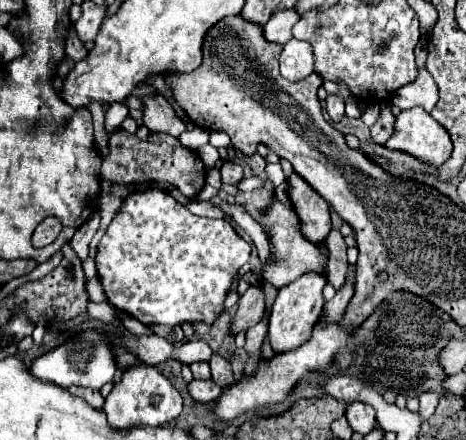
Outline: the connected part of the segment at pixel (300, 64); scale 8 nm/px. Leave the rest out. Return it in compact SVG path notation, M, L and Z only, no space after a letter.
M291 39L289 43L283 45L279 65L281 65L281 75L285 79L289 79L289 81L305 79L313 71L311 45L303 43L303 41L297 41L297 39Z

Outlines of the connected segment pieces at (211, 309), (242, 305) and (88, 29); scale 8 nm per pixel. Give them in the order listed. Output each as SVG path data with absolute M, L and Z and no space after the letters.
M149 187L129 193L119 213L113 217L103 239L99 241L95 267L103 285L107 301L141 321L143 325L183 325L183 323L207 323L213 325L225 311L225 297L231 291L233 279L239 269L249 261L251 245L237 235L237 231L225 219L197 217L177 203L169 191Z
M251 285L239 299L237 313L231 319L231 333L237 335L239 331L247 331L255 323L259 323L263 311L265 311L265 293L261 287Z
M83 1L81 3L81 19L75 23L75 31L81 37L83 43L93 41L103 19L107 13L107 5L95 5L93 1Z

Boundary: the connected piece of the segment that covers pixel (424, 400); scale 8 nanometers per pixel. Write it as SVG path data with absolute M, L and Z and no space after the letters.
M429 391L425 395L419 395L419 401L421 401L419 413L423 415L423 419L429 419L433 415L433 411L435 411L435 407L437 407L437 403L439 403L441 397L443 397L441 391Z

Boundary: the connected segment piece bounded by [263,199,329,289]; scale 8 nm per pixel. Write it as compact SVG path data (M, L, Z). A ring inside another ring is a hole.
M277 199L273 201L273 207L267 211L267 215L263 217L265 219L265 229L271 231L271 241L275 243L275 259L269 259L267 265L265 265L265 275L263 279L271 285L275 285L277 289L285 287L287 283L299 279L301 275L305 273L327 273L327 259L329 259L329 251L319 247L317 243L311 243L303 237L301 233L301 223L299 223L299 217L297 213L279 203Z

